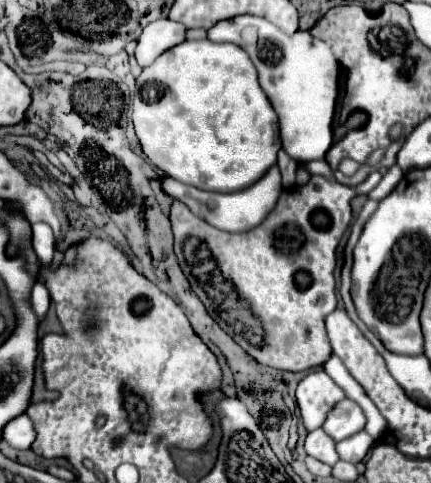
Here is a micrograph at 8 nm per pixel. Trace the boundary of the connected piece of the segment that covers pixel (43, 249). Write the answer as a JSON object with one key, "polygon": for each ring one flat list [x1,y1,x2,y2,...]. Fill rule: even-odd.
{"polygon":[[35,223,33,225,33,249,39,257,41,267,47,267,53,260,53,251,55,251,55,239,53,231,45,223]]}

